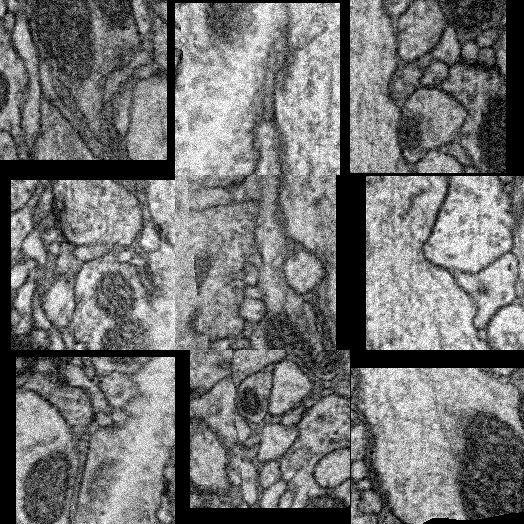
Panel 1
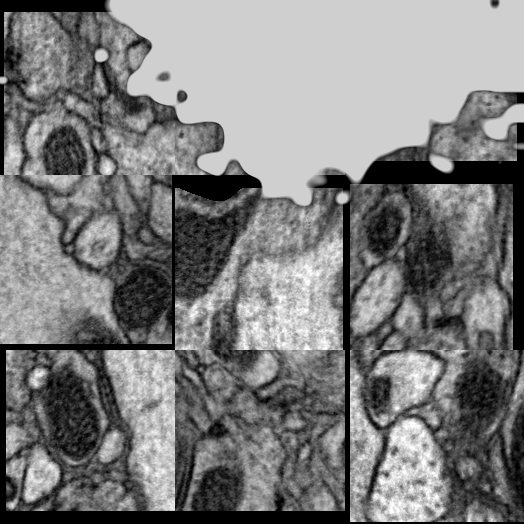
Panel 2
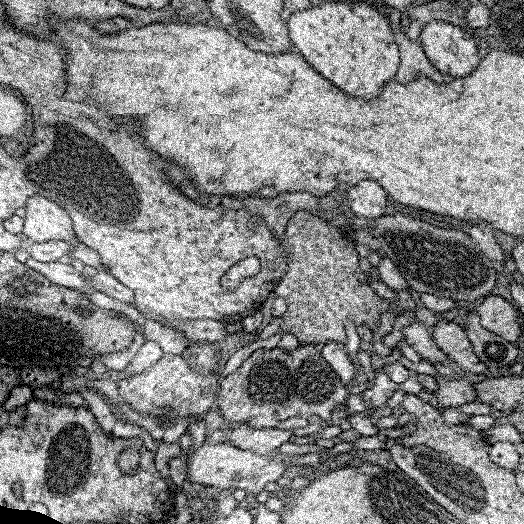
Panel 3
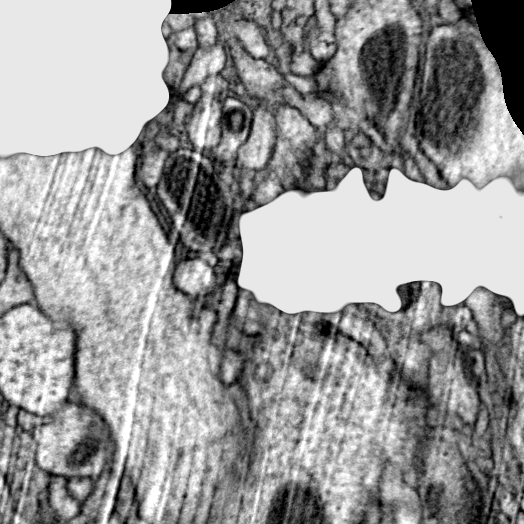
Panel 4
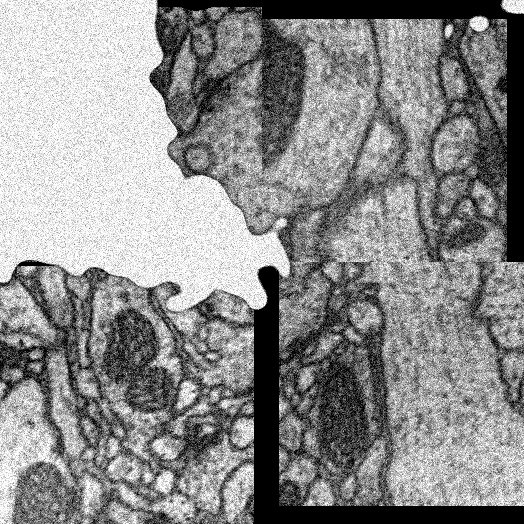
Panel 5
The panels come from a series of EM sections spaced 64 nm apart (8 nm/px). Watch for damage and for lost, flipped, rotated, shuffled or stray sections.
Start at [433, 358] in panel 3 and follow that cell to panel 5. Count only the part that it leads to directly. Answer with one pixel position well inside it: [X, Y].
[246, 430]

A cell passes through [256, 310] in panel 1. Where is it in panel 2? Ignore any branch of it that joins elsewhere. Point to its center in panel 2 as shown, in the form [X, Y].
[39, 376]

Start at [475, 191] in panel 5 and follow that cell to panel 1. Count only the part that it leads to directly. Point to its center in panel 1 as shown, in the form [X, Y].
[449, 51]

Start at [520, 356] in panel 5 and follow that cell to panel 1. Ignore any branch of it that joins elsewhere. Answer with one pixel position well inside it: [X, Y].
[494, 287]

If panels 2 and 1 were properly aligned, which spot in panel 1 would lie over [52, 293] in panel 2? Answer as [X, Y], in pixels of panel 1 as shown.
[455, 395]

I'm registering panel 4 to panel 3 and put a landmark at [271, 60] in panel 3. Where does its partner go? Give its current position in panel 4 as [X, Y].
[101, 407]

